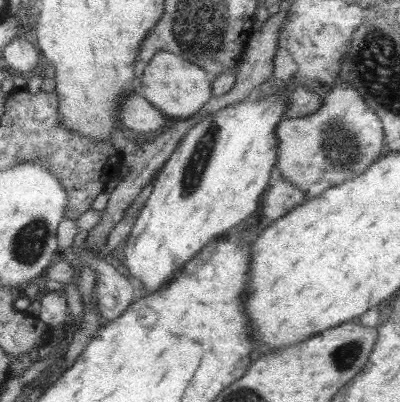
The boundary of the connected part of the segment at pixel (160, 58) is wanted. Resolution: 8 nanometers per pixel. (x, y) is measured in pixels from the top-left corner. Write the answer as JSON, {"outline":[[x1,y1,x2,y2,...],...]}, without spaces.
{"outline":[[158,51,149,59,142,73,141,88,136,92,144,96,163,114,180,118,188,118,200,111,212,94,212,78,199,65,188,61,181,55,169,51]]}

